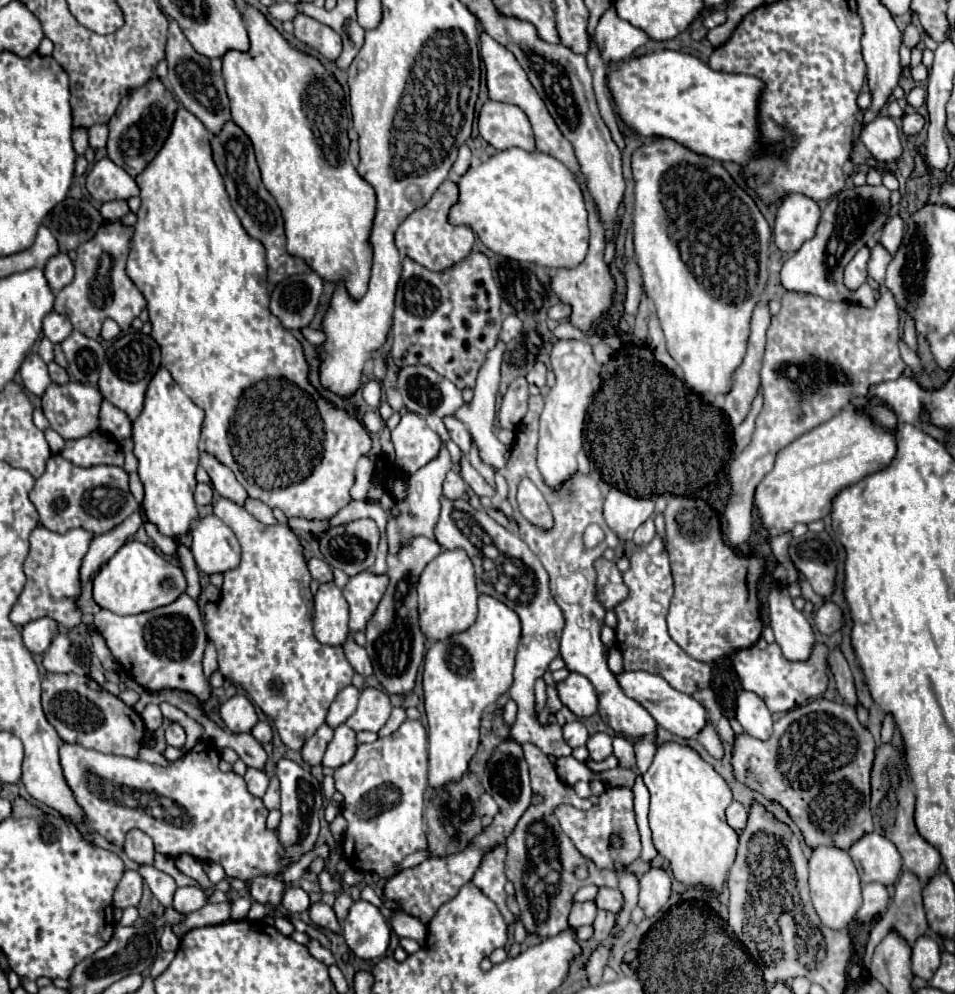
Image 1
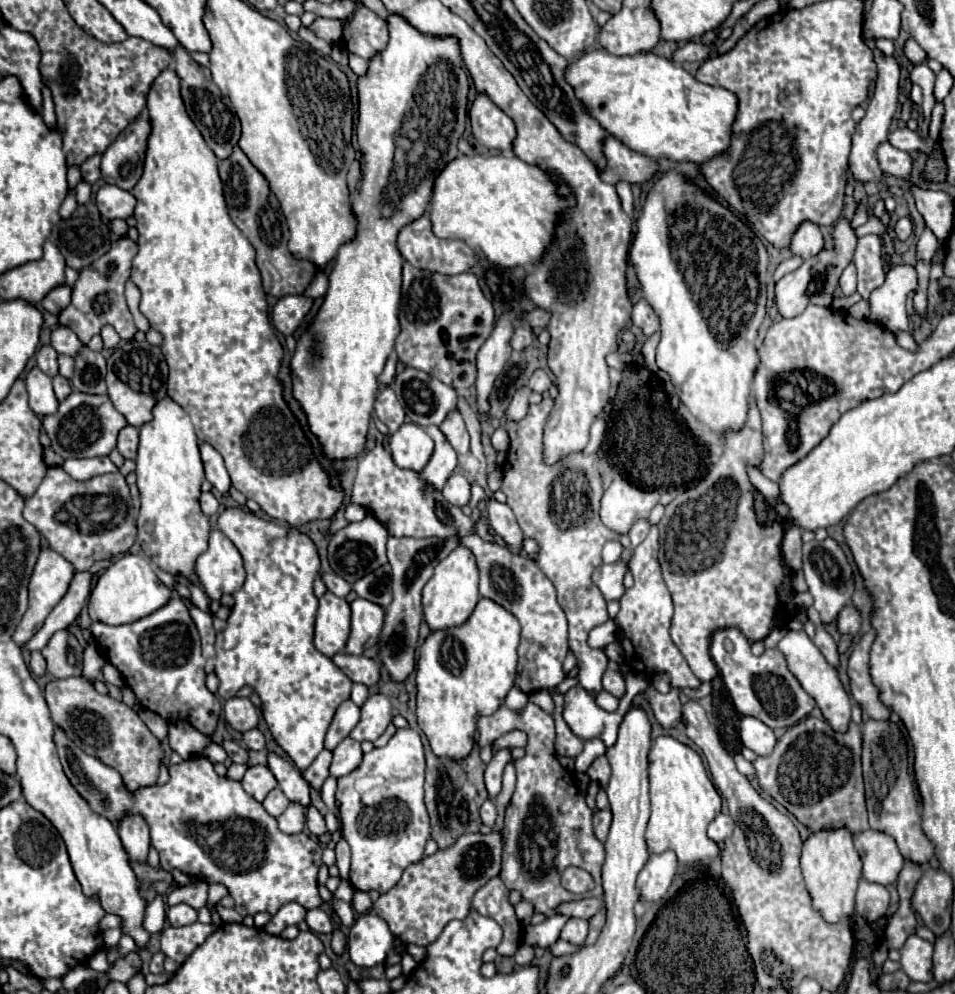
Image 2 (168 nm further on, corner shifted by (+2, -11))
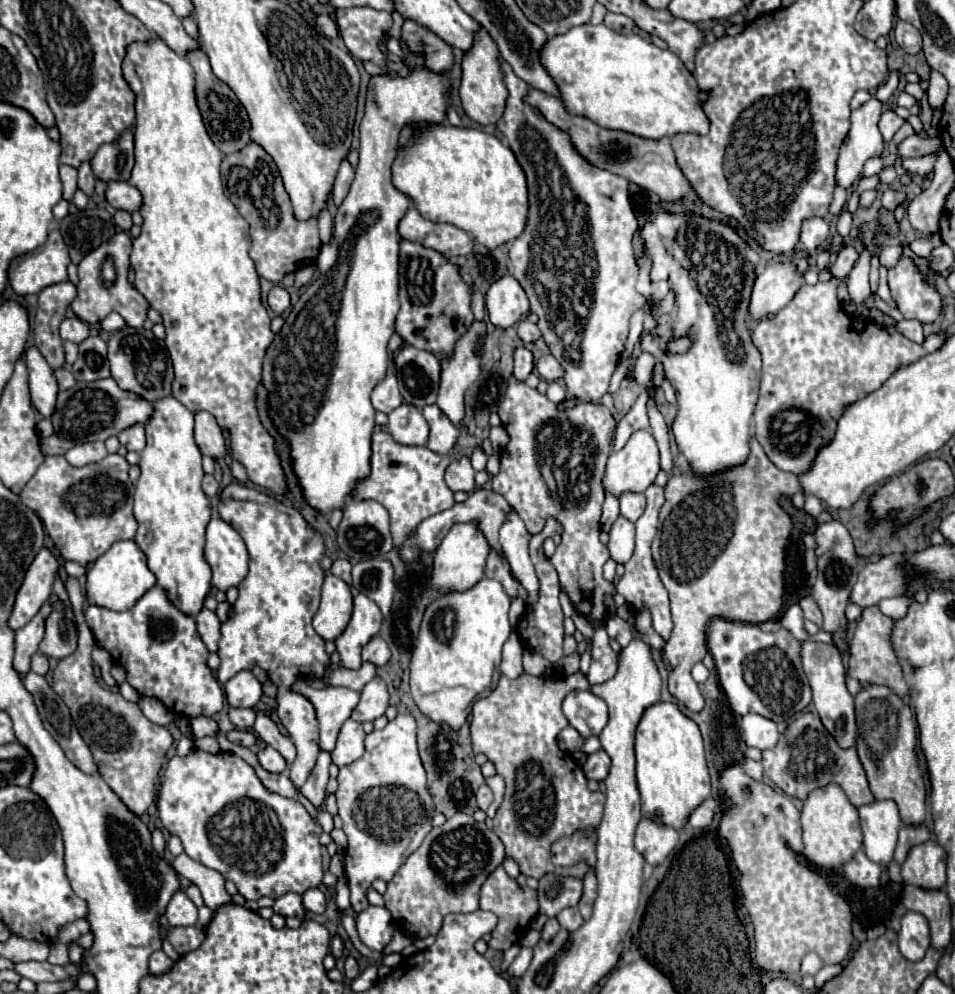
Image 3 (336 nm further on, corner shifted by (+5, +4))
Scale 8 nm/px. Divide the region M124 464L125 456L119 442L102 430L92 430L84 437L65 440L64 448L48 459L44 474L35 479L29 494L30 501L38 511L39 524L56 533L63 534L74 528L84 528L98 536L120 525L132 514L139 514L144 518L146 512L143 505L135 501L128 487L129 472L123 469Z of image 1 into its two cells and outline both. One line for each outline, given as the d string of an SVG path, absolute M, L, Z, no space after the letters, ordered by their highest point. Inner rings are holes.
M92 430L84 437L65 440L64 448L59 452L66 461L77 467L95 467L95 465L113 465L123 467L124 452L108 433Z
M52 454L44 474L37 477L30 491L30 501L36 507L39 524L56 533L84 528L94 536L102 535L124 522L132 514L145 517L143 505L135 501L128 487L128 474L123 467L95 465L77 467L60 454Z

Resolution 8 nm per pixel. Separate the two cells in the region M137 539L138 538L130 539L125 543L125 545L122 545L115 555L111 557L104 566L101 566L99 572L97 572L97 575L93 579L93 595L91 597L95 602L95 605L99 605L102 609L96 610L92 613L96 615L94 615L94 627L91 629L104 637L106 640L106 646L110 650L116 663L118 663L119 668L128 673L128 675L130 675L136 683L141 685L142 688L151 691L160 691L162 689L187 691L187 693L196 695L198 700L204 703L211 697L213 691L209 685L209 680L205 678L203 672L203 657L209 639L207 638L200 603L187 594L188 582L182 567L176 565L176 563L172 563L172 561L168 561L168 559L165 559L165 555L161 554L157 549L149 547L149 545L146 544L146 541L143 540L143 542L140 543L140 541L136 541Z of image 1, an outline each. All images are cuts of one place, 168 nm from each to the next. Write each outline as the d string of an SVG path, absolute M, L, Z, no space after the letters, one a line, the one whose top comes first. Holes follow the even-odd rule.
M128 540L115 553L93 579L92 600L95 605L108 609L117 615L138 615L170 605L187 593L188 582L180 565L165 559L157 549L149 547L146 541Z
M184 593L170 605L138 615L117 615L103 608L92 614L96 614L92 631L104 637L119 668L142 688L187 691L202 703L211 697L213 691L203 672L203 657L209 639L199 601Z

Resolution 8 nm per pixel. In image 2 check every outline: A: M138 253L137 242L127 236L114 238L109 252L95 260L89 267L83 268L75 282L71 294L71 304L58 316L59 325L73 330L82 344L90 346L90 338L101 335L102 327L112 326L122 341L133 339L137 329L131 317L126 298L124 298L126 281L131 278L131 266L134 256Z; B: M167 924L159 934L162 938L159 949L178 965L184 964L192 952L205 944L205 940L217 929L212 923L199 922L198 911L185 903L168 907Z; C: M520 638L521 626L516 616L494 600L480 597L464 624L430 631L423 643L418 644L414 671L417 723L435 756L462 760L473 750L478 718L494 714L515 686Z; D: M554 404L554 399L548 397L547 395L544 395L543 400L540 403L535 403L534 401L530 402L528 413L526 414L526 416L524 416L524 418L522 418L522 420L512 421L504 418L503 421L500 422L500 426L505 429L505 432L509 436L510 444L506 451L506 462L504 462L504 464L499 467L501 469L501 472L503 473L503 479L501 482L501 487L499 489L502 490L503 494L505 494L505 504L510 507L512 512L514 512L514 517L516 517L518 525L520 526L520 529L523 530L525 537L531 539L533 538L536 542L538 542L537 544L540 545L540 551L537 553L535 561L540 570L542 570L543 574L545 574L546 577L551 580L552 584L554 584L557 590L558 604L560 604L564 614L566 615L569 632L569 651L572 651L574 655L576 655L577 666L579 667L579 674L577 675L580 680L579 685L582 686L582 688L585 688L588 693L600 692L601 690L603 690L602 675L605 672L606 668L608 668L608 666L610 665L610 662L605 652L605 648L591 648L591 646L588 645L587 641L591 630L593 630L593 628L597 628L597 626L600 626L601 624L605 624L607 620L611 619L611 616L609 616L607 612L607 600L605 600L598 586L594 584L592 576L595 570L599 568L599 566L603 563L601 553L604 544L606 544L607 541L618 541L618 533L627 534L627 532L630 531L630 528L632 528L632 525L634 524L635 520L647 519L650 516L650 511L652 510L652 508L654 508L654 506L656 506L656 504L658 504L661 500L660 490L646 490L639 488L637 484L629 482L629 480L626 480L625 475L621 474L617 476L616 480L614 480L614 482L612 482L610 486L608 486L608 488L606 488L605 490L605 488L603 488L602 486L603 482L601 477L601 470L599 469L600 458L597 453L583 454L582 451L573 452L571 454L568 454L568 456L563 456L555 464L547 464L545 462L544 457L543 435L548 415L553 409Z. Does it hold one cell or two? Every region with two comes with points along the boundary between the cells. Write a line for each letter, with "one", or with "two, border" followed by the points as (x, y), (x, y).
A: one
B: two, border (197, 921), (188, 925), (168, 925)
C: one
D: two, border (605, 490), (600, 498), (598, 515), (605, 525), (617, 533)

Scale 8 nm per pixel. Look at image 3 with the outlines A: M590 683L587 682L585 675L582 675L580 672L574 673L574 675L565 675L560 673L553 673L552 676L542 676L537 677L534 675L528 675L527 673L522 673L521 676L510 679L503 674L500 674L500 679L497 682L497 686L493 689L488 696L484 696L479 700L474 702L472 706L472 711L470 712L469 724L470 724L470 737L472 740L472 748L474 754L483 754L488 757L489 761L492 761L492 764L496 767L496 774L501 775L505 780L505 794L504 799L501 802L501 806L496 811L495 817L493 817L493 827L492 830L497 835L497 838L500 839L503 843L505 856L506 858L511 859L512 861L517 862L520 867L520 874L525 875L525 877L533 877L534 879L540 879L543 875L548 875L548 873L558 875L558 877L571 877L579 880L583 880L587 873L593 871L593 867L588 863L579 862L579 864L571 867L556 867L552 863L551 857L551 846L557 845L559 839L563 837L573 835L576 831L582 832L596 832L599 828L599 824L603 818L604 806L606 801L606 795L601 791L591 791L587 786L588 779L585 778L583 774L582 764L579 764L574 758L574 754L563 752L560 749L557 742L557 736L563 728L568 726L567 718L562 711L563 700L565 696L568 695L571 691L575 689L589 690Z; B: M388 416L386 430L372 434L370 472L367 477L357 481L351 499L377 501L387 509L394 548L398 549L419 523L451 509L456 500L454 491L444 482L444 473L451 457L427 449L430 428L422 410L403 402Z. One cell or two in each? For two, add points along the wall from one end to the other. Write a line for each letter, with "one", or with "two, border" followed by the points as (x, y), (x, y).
A: one
B: two, border (385, 431), (400, 444), (425, 446)

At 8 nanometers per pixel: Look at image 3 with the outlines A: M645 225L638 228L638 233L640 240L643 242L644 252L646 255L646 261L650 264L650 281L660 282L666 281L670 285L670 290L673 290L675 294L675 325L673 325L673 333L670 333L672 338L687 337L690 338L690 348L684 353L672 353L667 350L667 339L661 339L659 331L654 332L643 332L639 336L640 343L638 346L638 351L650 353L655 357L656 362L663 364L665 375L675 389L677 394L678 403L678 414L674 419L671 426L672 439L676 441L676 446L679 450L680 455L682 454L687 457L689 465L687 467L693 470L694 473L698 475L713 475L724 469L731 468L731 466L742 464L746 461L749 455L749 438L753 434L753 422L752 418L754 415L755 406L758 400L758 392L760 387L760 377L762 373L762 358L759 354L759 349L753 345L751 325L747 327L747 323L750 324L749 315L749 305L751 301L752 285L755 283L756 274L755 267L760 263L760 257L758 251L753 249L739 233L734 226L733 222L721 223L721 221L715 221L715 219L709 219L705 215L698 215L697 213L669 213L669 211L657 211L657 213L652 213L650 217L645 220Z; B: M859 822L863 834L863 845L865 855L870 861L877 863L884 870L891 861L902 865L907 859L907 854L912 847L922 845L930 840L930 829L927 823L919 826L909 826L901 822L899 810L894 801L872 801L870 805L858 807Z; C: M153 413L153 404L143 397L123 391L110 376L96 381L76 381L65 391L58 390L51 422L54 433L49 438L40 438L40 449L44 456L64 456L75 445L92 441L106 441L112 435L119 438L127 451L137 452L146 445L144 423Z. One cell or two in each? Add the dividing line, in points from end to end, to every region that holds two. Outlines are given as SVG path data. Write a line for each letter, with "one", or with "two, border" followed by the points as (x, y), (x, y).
A: one
B: two, border (904, 825), (898, 830), (893, 852), (894, 859)
C: two, border (143, 424), (131, 424), (123, 428), (116, 435)

